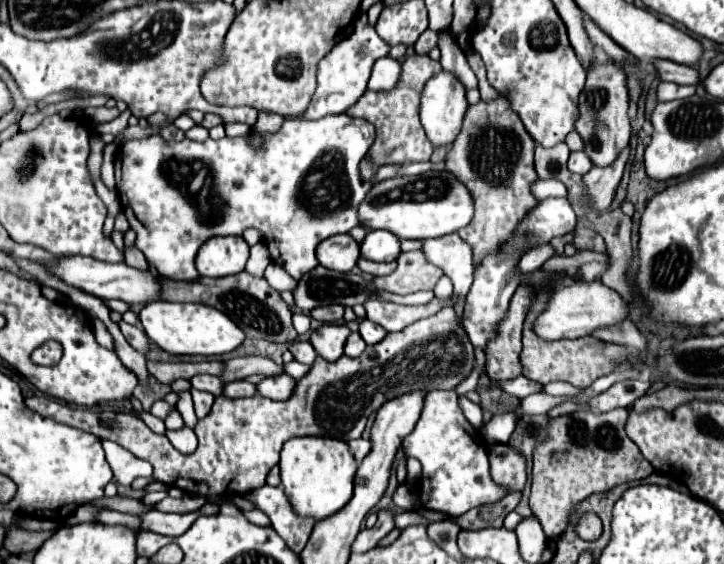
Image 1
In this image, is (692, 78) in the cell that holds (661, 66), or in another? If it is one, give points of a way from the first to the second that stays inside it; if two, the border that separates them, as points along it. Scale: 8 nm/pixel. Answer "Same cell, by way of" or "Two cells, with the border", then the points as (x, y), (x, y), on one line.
Same cell, by way of (677, 70)

